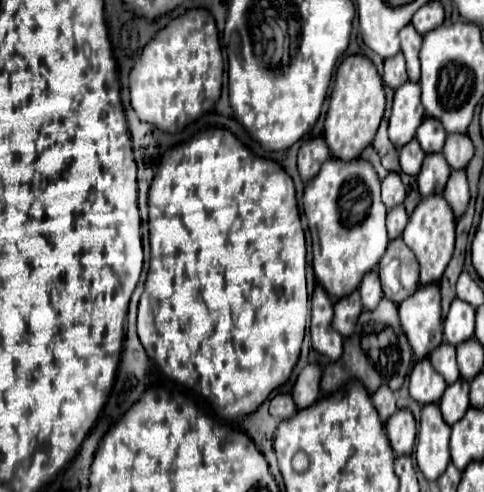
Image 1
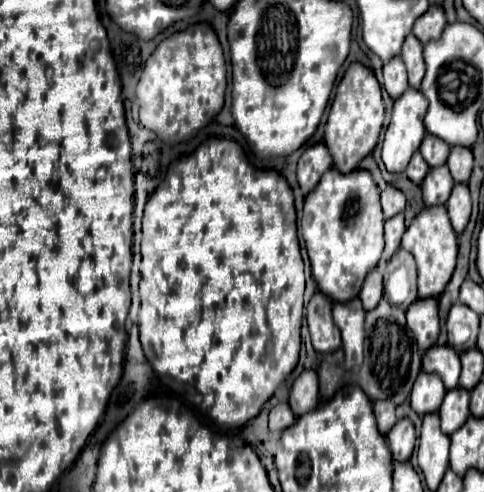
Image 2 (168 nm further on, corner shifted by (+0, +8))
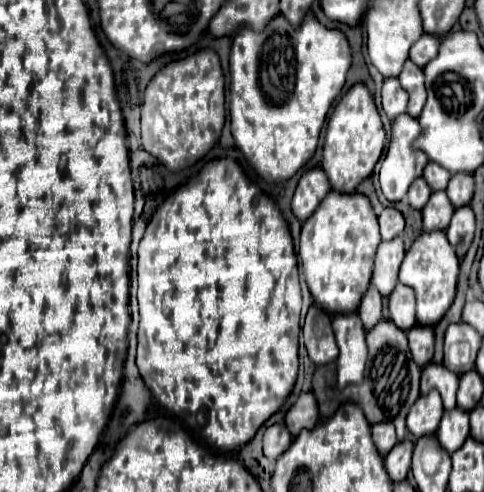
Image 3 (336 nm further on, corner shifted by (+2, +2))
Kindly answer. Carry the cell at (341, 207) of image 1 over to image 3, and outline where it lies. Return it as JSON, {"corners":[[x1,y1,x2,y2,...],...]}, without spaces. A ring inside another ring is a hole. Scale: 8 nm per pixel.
{"corners":[[331,190,325,202,313,212,313,218,303,222,299,242,299,262,305,272,305,282,317,306,327,314,357,312,363,294,369,288,375,250,381,244,377,234,377,216,371,202,363,194,337,194]]}

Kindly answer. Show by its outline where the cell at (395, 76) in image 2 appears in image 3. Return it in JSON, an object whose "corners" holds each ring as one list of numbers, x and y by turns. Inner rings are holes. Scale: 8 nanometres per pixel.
{"corners":[[387,78,383,82,381,96,383,96,383,110,391,122,407,110,407,94,405,90,401,90,401,84,397,78]]}

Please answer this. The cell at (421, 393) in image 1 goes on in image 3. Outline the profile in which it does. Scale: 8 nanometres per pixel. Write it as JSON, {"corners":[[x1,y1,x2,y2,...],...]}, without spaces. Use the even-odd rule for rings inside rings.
{"corners":[[433,390,429,396,421,396,415,404,413,410,409,412,407,418,407,428,415,438,421,436,433,436,439,428,441,416,443,416,443,406,441,406,441,396,437,390]]}

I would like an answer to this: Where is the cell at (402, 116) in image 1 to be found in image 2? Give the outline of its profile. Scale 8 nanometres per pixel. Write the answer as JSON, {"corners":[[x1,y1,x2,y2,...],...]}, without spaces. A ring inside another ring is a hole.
{"corners":[[407,88,395,100,381,152,389,172,405,170,407,160,419,148,425,136,425,124,423,124,425,110,427,110,427,98,423,96,421,90]]}

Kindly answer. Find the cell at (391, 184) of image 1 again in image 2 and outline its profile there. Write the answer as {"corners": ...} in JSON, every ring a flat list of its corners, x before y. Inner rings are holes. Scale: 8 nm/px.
{"corners":[[387,186,381,192,381,206,383,206,385,218,391,218,391,216,395,216,395,212,403,212,405,194,399,188,395,188,395,186]]}

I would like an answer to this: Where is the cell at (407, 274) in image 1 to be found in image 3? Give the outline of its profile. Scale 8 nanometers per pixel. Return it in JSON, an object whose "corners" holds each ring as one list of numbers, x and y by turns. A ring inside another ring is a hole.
{"corners":[[397,284,393,294,389,296,389,312,391,312,391,320,395,322,395,326,403,332,411,330,417,320,415,320,415,298,413,298,413,290,409,290,409,286,401,286]]}

